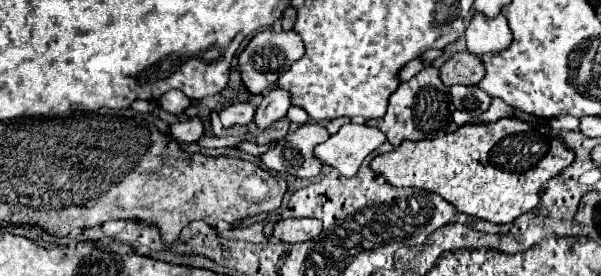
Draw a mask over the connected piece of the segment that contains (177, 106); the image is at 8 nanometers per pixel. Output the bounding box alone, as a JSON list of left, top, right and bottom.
[160,90,190,116]

